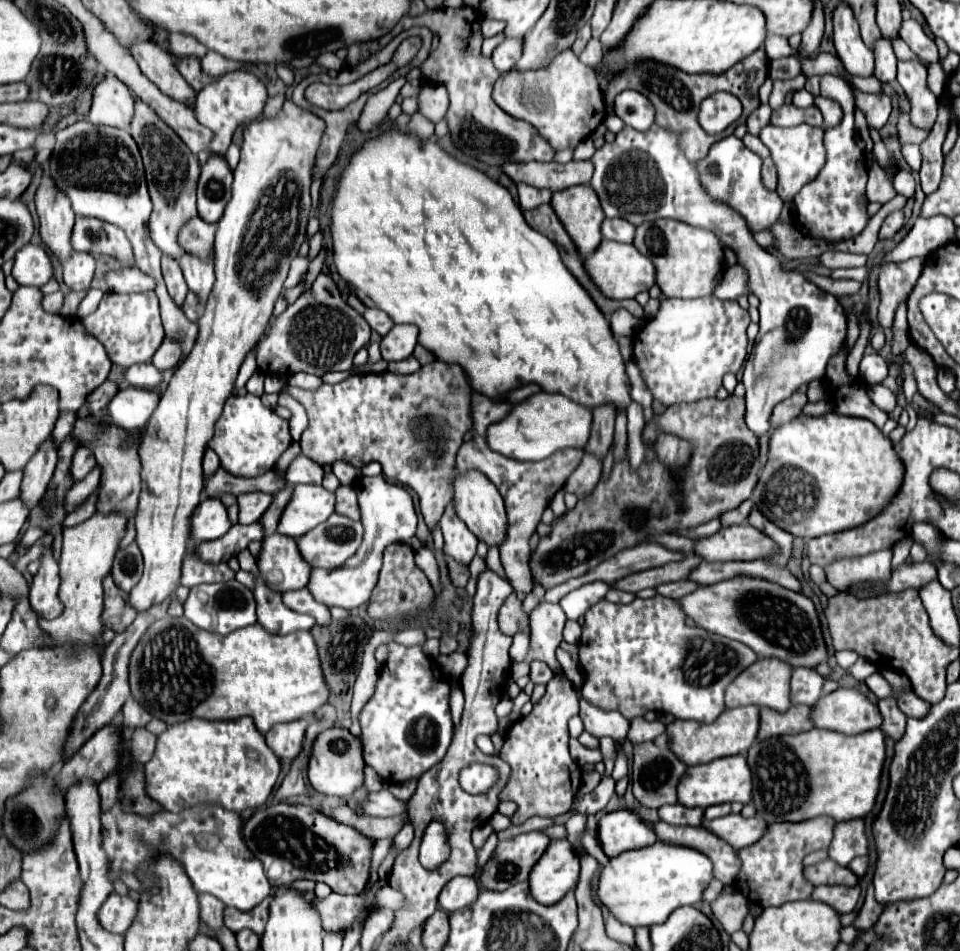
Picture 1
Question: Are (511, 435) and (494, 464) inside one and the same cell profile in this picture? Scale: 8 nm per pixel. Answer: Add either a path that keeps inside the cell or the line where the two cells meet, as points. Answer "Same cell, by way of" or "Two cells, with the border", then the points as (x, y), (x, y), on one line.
Two cells, with the border (512, 406), (508, 409), (504, 419), (489, 426), (485, 436), (487, 444), (491, 447), (491, 450), (510, 459), (525, 462), (542, 461)

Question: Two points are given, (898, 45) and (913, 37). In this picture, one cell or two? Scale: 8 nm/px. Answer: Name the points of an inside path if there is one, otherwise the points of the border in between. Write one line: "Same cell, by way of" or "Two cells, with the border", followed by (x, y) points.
Two cells, with the border (899, 36), (916, 55), (930, 63)

